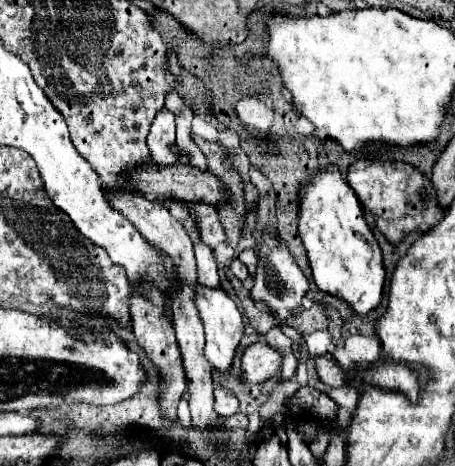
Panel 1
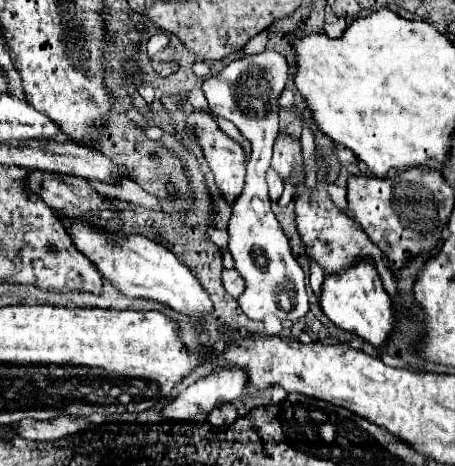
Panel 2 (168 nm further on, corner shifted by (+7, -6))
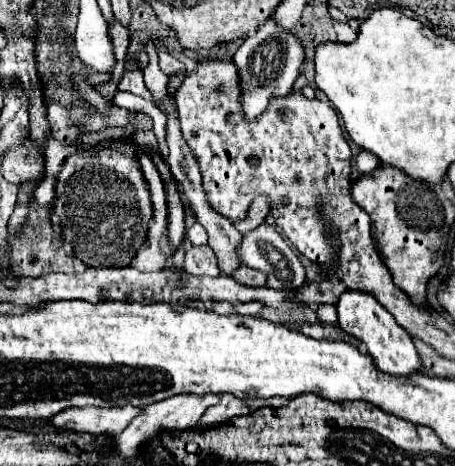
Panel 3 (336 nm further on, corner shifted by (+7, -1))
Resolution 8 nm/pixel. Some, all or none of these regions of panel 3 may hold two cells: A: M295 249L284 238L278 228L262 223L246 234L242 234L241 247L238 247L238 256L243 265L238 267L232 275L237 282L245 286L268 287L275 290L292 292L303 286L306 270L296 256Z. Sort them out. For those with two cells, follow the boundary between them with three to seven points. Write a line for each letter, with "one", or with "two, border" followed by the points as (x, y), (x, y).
A: two, border (243, 265), (245, 264), (263, 271), (267, 275), (266, 286)

